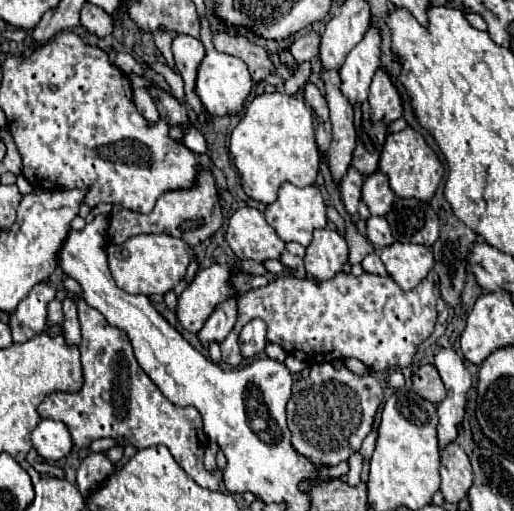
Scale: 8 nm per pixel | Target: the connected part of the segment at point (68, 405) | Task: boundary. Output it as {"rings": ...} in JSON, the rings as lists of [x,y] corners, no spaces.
{"rings":[[[82,299],[78,303],[78,320],[81,326],[79,345],[84,383],[76,393],[54,391],[38,405],[38,415],[44,419],[62,421],[74,441],[74,451],[88,447],[94,439],[112,437],[120,445],[134,445],[136,449],[164,445],[170,449],[178,465],[194,479],[200,487],[218,491],[222,481],[222,471],[208,471],[204,467],[204,451],[208,447],[208,437],[202,429],[202,417],[196,407],[176,407],[170,403],[156,383],[138,365],[130,339],[120,329],[106,323],[104,315],[86,305]]]}

